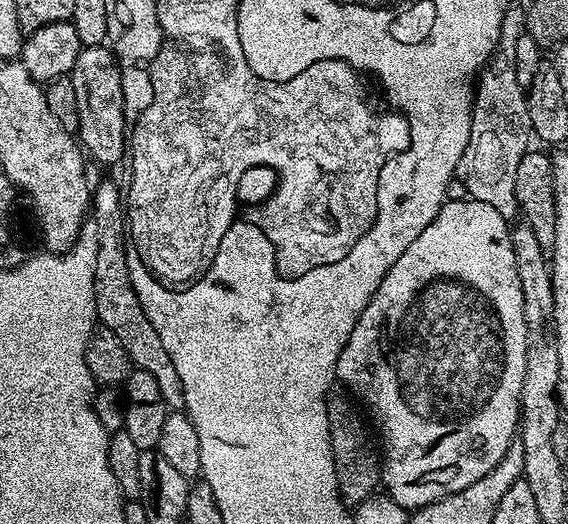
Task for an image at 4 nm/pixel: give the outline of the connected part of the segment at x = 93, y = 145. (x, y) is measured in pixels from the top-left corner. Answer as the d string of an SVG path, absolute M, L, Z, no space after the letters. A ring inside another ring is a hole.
M107 46L97 48L80 47L77 62L69 75L73 82L73 91L77 94L77 114L79 115L77 136L85 149L86 155L90 159L92 156L99 164L117 163L123 154L125 156L125 121L123 119L123 79L114 52Z

